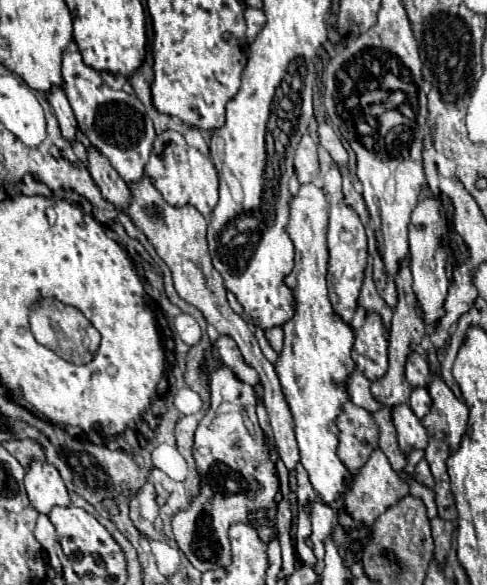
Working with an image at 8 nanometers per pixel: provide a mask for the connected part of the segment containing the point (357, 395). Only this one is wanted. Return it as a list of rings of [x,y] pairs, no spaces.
[[[353,371],[351,377],[349,377],[349,397],[355,405],[367,409],[367,411],[377,411],[381,409],[381,403],[377,403],[373,397],[371,397],[371,391],[369,391],[369,381],[365,375],[361,375],[359,371]]]

